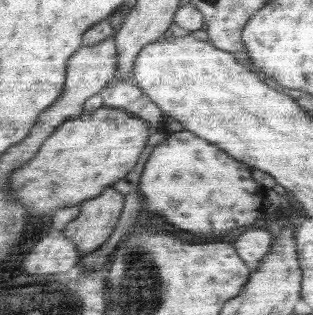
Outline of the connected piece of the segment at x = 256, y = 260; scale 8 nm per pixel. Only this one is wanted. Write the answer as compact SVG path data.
M256 226L245 228L240 231L239 235L233 245L239 251L240 258L247 262L247 267L255 271L262 258L268 255L268 251L272 247L272 236L266 228L257 228Z

